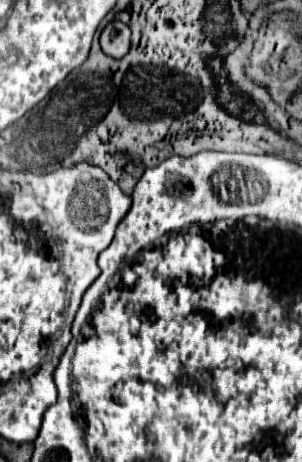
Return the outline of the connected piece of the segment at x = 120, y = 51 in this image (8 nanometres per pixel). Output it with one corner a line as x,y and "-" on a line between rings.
114,20
110,22
102,36
100,36
100,46
102,46
102,52
108,54
110,58
124,58
130,50
130,26
120,22
120,20

